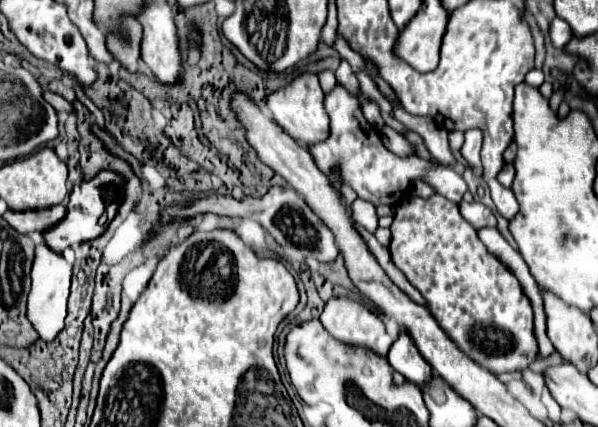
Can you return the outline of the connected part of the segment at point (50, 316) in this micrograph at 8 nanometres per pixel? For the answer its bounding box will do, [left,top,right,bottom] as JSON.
[28,245,72,339]

